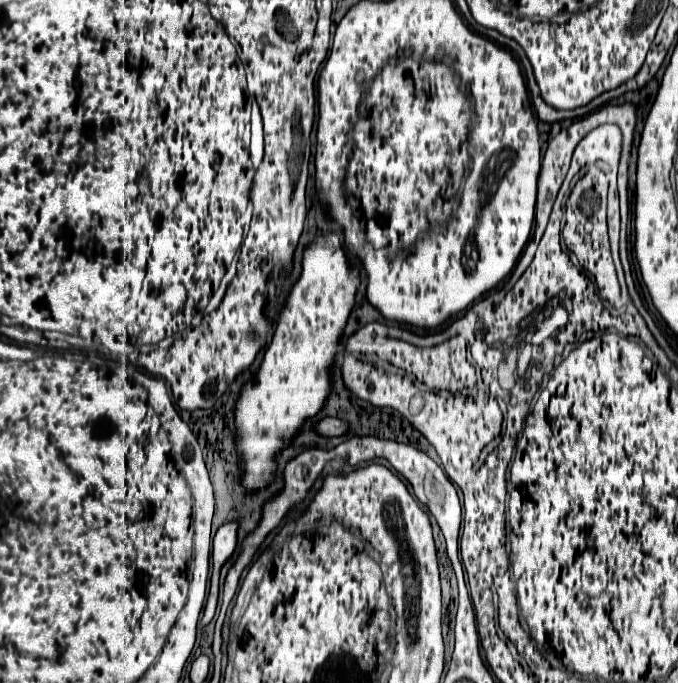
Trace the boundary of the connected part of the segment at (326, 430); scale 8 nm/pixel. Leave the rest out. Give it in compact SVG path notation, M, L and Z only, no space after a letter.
M324 417L324 419L320 419L318 423L316 423L316 433L318 435L324 435L324 437L334 437L334 435L342 435L342 433L346 433L346 429L348 429L348 425L344 423L344 421L340 421L340 419L334 419L334 417Z

